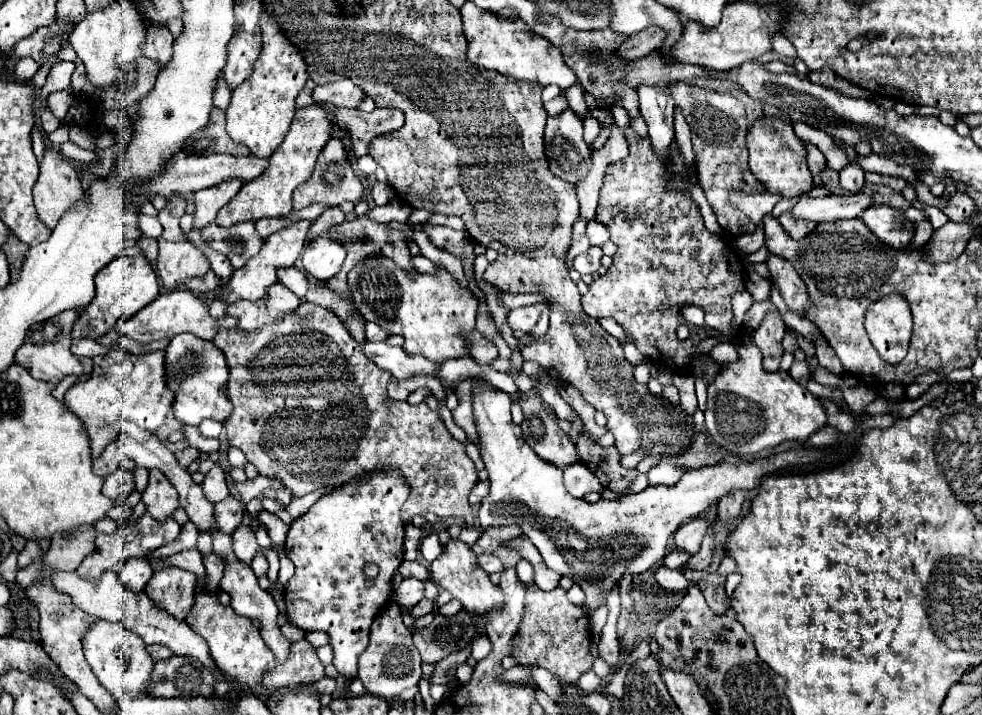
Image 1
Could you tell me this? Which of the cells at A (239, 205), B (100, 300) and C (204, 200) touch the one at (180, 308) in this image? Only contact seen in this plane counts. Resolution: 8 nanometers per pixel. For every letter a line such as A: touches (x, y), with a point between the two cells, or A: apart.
A: apart
B: touches (147, 305)
C: apart

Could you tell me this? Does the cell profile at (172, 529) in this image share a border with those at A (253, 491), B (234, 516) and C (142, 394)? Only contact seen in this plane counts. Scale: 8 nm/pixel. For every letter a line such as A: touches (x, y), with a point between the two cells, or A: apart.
A: apart
B: apart
C: apart

